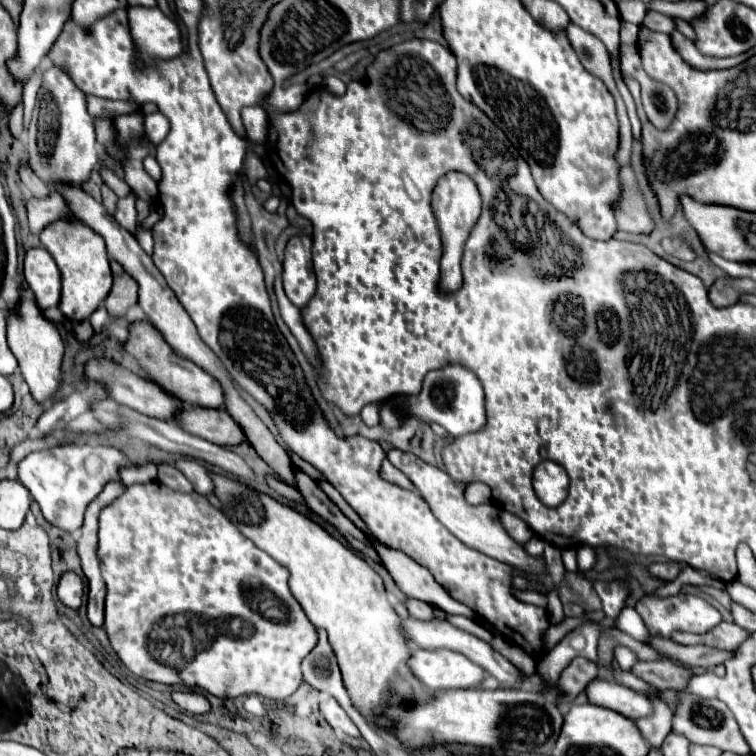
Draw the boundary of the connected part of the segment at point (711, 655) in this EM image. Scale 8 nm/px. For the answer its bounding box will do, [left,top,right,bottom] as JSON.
[652,637,734,669]

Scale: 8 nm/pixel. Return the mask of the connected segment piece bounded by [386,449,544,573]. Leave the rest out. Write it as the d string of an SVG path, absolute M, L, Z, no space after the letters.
M390 449L386 453L386 457L390 459L390 463L394 467L398 467L420 491L420 495L428 501L432 513L436 515L436 519L454 535L458 537L464 545L468 545L470 549L476 549L480 553L486 553L492 559L498 559L502 563L512 565L514 569L520 571L528 571L528 573L540 573L544 571L544 559L542 557L530 557L522 545L518 545L510 535L506 535L498 513L492 505L470 505L464 499L464 491L468 487L468 483L454 483L452 477L448 473L444 473L442 469L424 463L422 459L418 459L412 453L400 451L400 449Z

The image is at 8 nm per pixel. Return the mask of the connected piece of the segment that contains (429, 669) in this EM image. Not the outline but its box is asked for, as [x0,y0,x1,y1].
[408,649,488,693]

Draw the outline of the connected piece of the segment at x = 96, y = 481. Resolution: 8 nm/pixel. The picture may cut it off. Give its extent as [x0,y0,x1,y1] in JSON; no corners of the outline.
[18,443,132,531]

